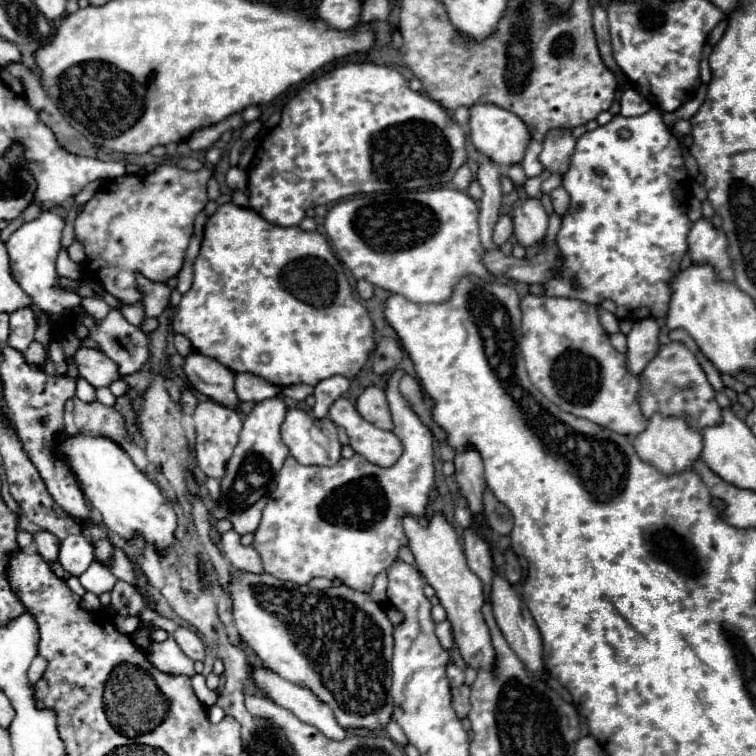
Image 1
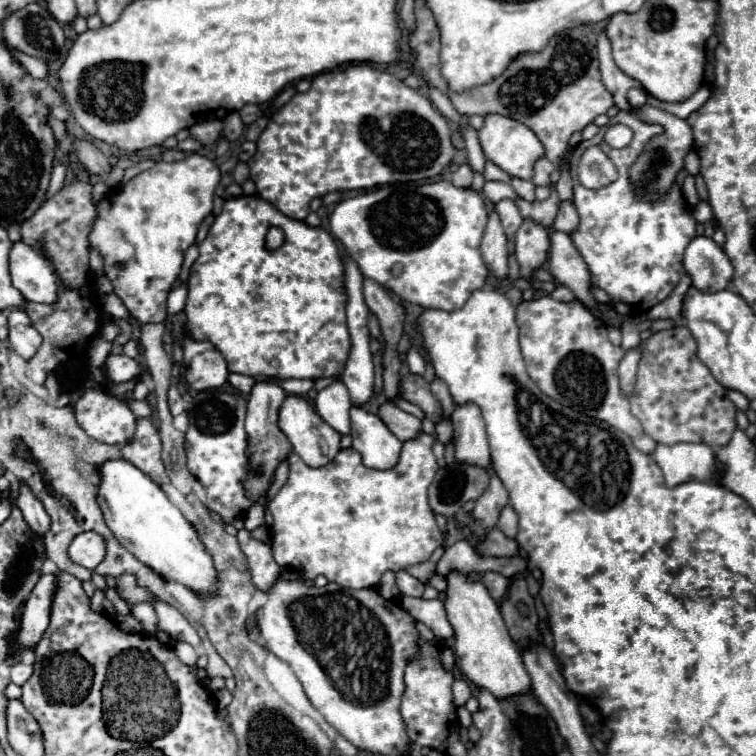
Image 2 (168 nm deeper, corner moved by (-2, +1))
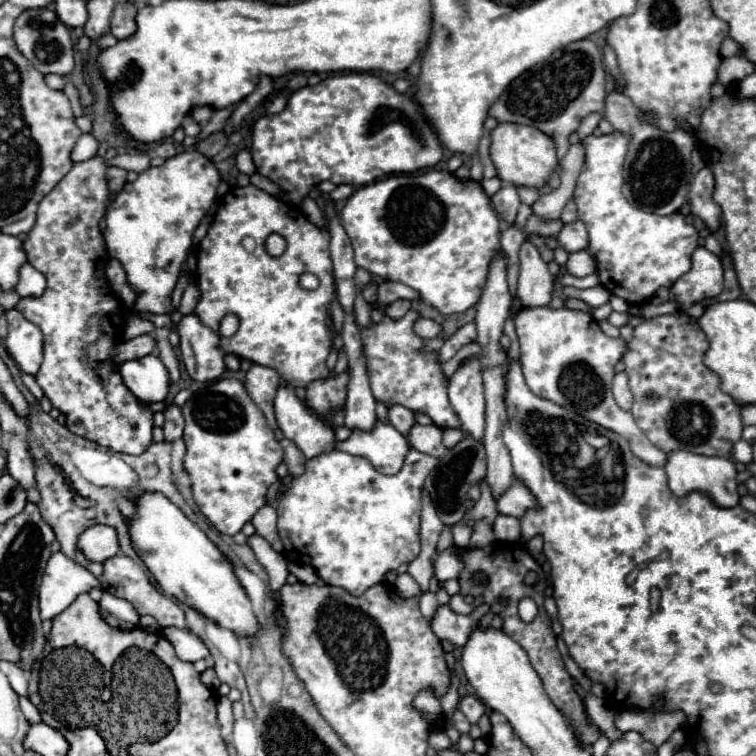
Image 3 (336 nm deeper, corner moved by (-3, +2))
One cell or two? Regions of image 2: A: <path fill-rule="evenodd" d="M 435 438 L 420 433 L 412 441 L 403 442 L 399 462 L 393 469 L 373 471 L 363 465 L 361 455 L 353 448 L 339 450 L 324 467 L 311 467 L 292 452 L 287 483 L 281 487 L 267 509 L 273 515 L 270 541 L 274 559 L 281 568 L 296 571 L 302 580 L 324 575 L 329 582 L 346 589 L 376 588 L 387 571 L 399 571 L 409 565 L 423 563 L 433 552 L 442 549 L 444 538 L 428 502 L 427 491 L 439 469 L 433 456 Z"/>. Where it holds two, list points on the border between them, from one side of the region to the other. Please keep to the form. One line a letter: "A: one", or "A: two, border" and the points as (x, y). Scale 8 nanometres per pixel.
A: one

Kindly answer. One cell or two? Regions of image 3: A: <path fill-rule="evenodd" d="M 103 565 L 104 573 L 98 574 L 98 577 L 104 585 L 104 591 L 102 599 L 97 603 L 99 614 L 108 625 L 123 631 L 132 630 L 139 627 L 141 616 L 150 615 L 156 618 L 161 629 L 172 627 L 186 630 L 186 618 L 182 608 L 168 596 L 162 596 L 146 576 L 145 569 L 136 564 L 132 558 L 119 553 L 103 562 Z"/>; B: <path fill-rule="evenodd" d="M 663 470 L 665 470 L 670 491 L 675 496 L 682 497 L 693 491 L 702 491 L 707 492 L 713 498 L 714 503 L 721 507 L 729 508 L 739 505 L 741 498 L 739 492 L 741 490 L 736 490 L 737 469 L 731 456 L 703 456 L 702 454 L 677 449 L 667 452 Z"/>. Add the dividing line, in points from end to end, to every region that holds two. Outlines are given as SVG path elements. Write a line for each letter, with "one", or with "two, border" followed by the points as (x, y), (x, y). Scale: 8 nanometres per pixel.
A: two, border (104, 591), (109, 591), (125, 599), (140, 616)
B: one

